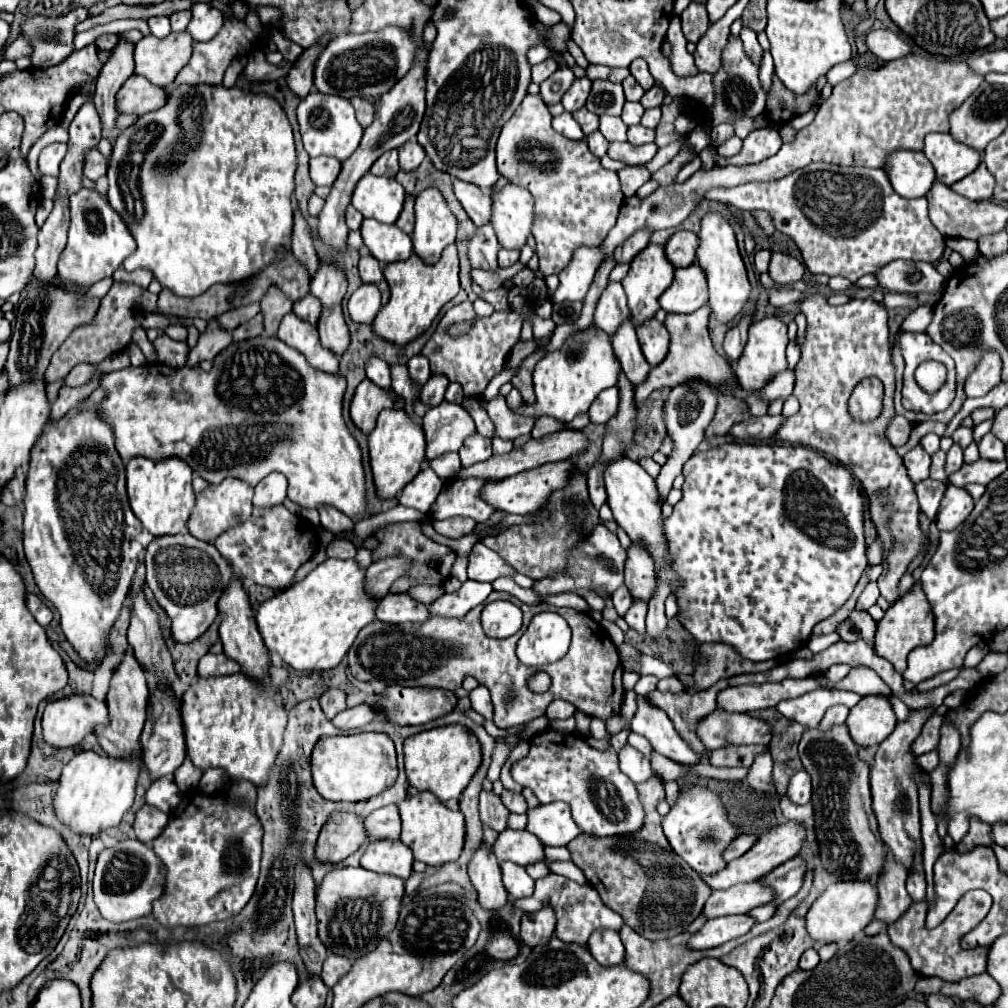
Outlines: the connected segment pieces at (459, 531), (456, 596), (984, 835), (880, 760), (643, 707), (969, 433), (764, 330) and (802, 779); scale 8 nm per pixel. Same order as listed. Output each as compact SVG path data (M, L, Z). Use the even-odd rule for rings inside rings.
M451 517L445 521L433 521L433 527L437 533L451 537L451 539L459 539L463 535L469 535L475 527L475 519L465 519L465 517Z
M465 581L461 589L455 593L445 593L437 601L429 605L431 615L445 615L445 617L463 617L473 607L481 605L489 593L493 591L491 583L479 583L479 581Z
M969 819L969 835L965 835L965 839L957 845L957 851L965 853L977 845L993 845L991 827L987 823L981 823L981 819Z
M925 707L921 711L911 711L905 723L897 723L895 731L877 747L875 759L871 763L871 795L873 811L879 821L879 833L885 845L893 851L895 859L905 867L911 867L913 853L921 845L921 823L919 823L919 801L917 801L917 783L915 771L919 771L915 755L911 751L913 741L921 733L923 723L935 713L935 707Z
M637 695L637 711L631 719L631 731L649 739L651 747L675 763L699 763L703 761L693 749L681 739L673 723L659 707L649 703L647 695Z
M959 427L951 437L953 437L955 443L959 443L959 445L965 449L965 447L973 441L973 429L969 429L969 427Z
M765 317L761 321L751 323L749 341L743 349L741 359L735 365L735 375L737 375L739 385L747 391L757 391L757 389L763 389L779 371L783 371L787 367L787 359L785 359L787 341L789 341L787 339L787 325L781 319Z
M799 771L791 777L789 781L789 789L787 789L787 797L793 801L793 803L807 803L811 799L811 779L809 779L809 773L807 771Z

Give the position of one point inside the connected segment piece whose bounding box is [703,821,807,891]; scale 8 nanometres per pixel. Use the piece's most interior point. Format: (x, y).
(780, 843)

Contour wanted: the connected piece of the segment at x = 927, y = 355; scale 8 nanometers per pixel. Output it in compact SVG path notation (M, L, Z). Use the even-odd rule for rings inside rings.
M901 333L901 339L897 339L901 347L901 355L905 359L905 375L907 381L913 375L913 365L919 365L929 359L937 359L947 367L947 381L943 385L943 407L945 409L951 403L951 397L955 397L955 363L953 359L937 345L933 339L929 339L927 333Z

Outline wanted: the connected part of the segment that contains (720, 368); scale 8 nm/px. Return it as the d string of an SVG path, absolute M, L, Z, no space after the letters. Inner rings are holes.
M705 305L705 307L701 307L701 309L697 309L695 313L689 313L689 315L667 315L665 327L671 333L669 353L663 359L663 363L659 363L655 369L649 371L649 375L645 377L645 383L639 383L635 387L635 403L647 399L653 389L675 387L675 385L681 385L681 383L685 383L687 379L693 379L693 377L705 379L717 389L721 385L733 385L735 383L735 375L729 369L727 361L721 355L717 355L713 345L711 345L711 337L709 337L709 331L707 331L709 313L711 313L711 309Z

